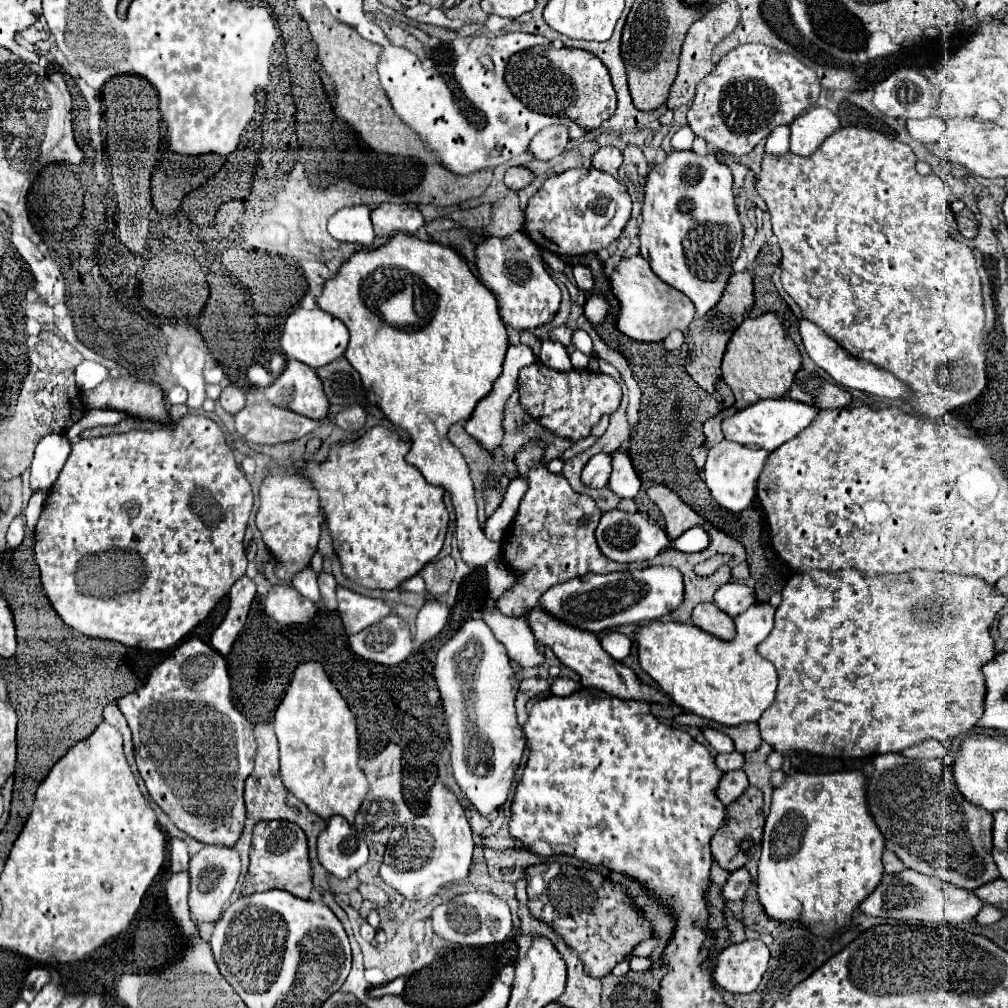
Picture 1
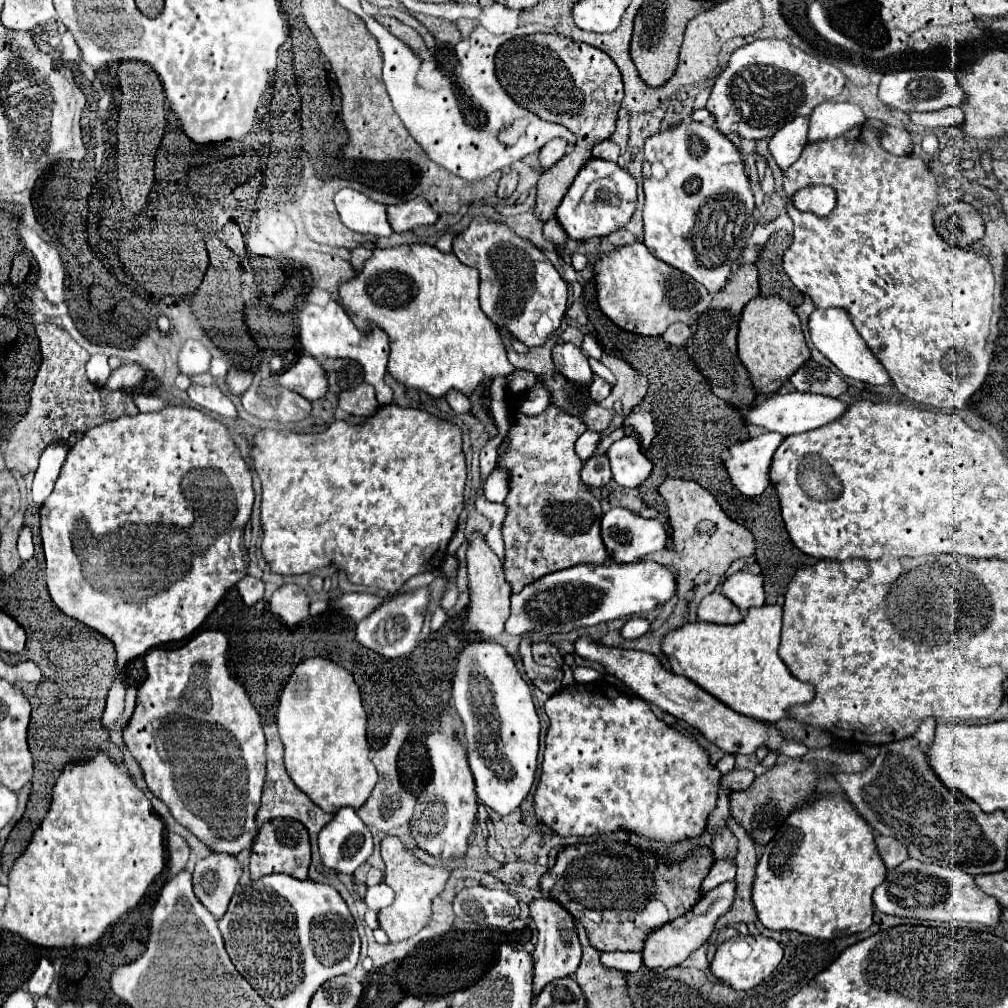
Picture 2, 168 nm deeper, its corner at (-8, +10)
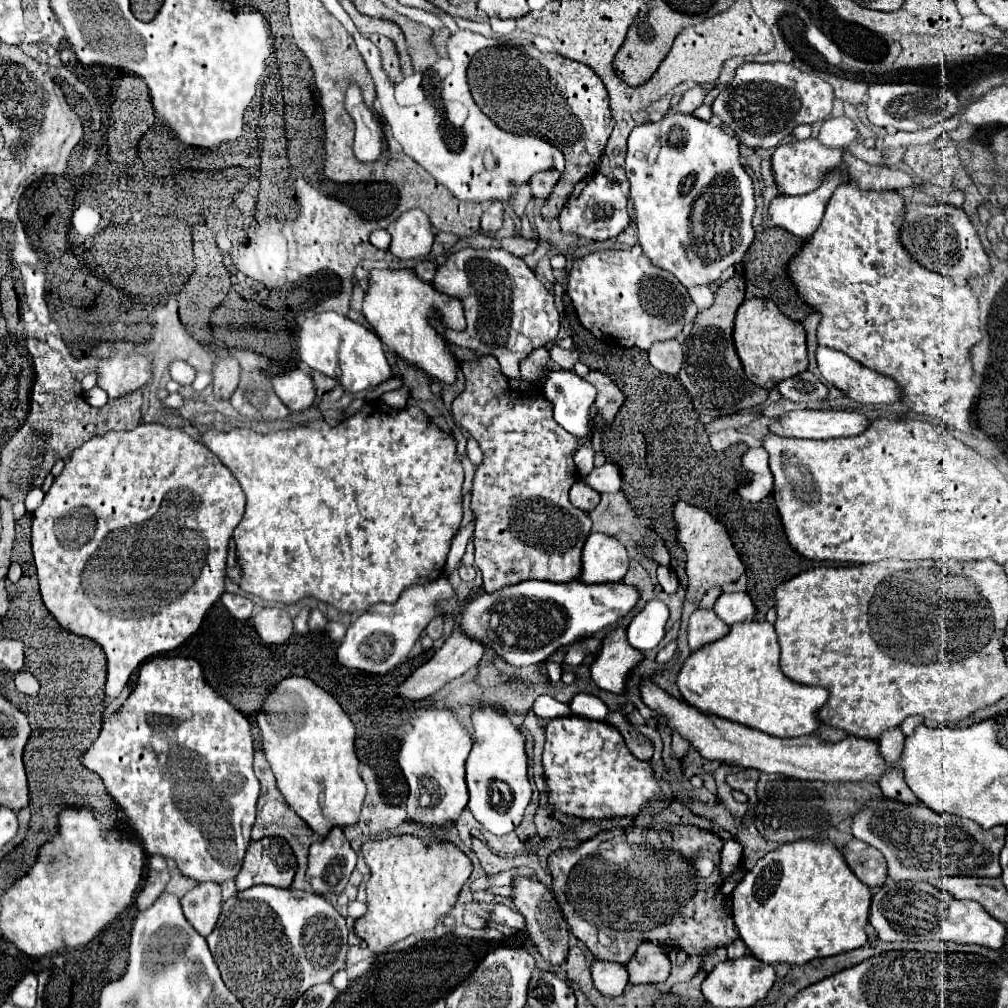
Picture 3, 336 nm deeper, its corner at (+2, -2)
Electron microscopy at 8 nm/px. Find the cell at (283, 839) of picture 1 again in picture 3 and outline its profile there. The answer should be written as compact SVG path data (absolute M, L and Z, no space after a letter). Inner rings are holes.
M268 836L248 846L236 888L246 890L256 884L290 888L296 874L296 856L284 838Z

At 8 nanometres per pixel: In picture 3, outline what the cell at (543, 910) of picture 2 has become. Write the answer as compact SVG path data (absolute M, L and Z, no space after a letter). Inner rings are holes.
M516 878L514 880L514 896L512 896L516 910L524 916L526 920L526 934L530 936L536 952L550 964L550 966L560 966L566 962L568 952L570 952L570 936L568 936L568 926L566 920L552 896L552 892L540 884L536 878Z

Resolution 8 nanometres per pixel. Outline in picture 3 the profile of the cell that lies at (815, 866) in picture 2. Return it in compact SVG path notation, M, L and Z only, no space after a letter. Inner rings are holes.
M828 838L796 840L768 852L750 872L746 872L742 882L732 890L732 896L738 936L750 948L750 952L766 964L804 964L812 958L836 956L866 944L864 926L868 922L872 892L858 880L858 876L846 864L844 854Z

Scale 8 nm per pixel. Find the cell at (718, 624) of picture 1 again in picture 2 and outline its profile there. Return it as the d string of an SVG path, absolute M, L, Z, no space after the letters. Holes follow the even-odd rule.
M712 592L700 602L698 620L712 624L736 624L742 620L742 614L724 594Z

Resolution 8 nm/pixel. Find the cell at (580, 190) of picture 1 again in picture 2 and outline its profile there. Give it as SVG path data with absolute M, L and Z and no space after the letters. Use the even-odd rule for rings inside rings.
M592 158L576 176L568 194L558 206L556 218L570 238L586 240L592 236L608 236L626 226L636 210L636 180L616 162Z

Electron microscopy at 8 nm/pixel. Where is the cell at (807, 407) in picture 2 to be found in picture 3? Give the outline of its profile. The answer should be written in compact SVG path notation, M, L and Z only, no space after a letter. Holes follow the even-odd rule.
M794 410L774 418L768 432L784 438L828 440L856 436L866 430L866 424L868 420L852 410Z

